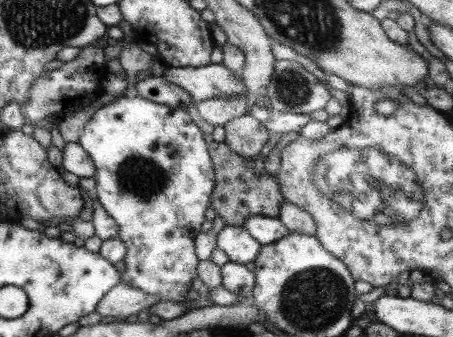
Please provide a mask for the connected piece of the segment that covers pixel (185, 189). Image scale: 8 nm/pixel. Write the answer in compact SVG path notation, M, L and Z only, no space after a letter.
M136 96L116 98L97 109L84 124L77 140L94 164L94 196L114 221L117 238L125 247L121 281L158 300L187 305L195 300L191 283L197 276L199 259L193 243L205 220L204 211L210 204L209 195L214 185L213 165L202 135L186 110Z

